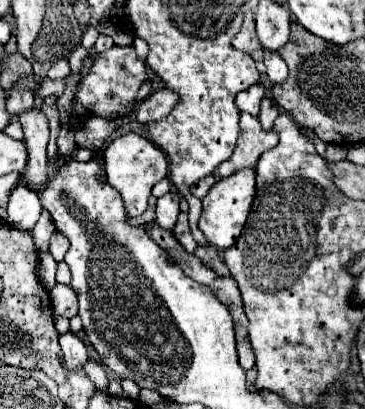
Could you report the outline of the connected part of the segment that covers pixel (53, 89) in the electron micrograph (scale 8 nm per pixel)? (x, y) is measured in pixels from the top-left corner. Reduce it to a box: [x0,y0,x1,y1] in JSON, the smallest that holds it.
[36,80,66,96]

